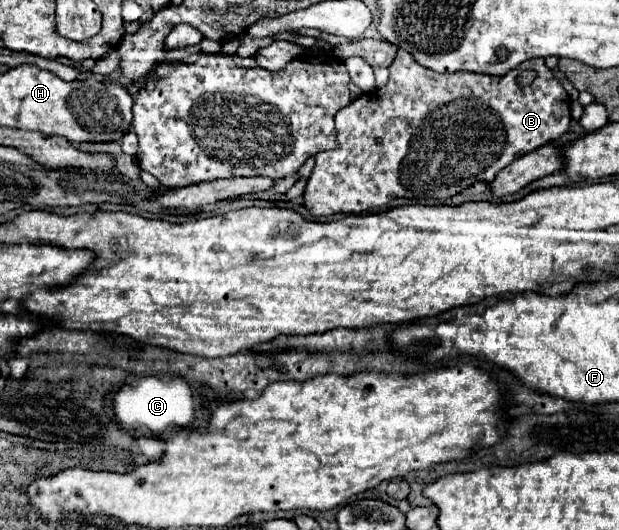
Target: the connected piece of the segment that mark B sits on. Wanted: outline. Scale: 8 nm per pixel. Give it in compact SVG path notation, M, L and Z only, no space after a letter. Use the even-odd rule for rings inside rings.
M399 50L397 52L397 58L393 60L391 68L389 68L391 76L389 76L389 82L383 86L383 88L377 88L373 92L367 92L367 94L361 94L357 100L353 100L347 108L339 110L337 116L335 116L335 132L337 132L337 148L335 150L329 150L329 152L319 152L315 156L315 168L313 168L313 174L307 182L307 188L305 188L305 208L313 214L313 216L331 216L331 214L359 214L359 212L365 212L369 208L381 208L381 206L387 206L393 198L407 198L407 200L413 200L413 198L451 198L455 194L459 194L461 190L473 186L475 182L493 182L493 178L499 174L499 170L503 170L505 166L509 166L515 158L523 156L523 154L529 154L533 150L537 150L539 146L545 146L553 140L557 140L563 132L567 132L569 128L569 122L571 122L571 100L569 100L569 94L567 90L561 86L561 82L553 76L553 72L545 66L545 60L543 58L533 58L529 62L523 62L521 66L509 70L509 74L505 76L485 76L485 74L475 74L475 72L455 72L455 74L439 74L439 72L433 72L429 68L423 68L419 66L405 50ZM523 70L535 70L537 76L533 80L533 84L529 86L519 86L515 82L517 74L523 72Z

